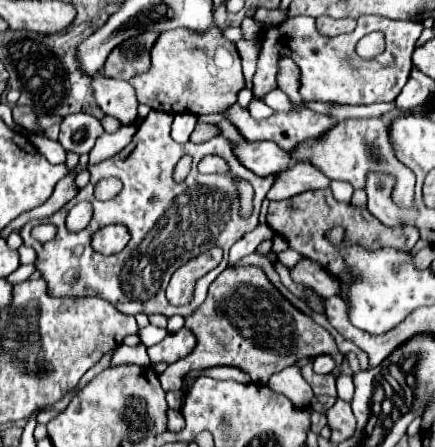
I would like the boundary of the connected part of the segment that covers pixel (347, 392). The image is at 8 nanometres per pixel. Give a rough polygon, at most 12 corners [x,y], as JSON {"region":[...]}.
{"region":[[338,376],[338,398],[351,402],[355,390],[352,376]]}

